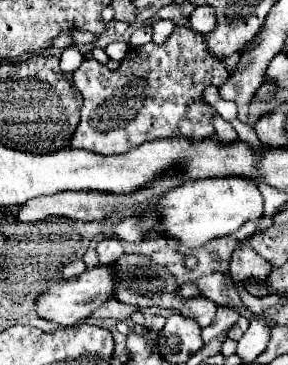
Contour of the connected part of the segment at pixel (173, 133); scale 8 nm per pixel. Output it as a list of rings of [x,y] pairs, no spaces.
[[[175,27],[169,39],[161,45],[147,43],[143,47],[133,47],[127,51],[129,57],[123,59],[117,71],[101,65],[95,59],[83,59],[81,67],[73,71],[73,83],[83,95],[81,123],[73,135],[71,147],[87,149],[101,155],[121,155],[145,141],[165,139],[165,137],[185,137],[185,139],[205,139],[215,133],[212,116],[215,112],[203,99],[203,89],[209,85],[221,87],[229,73],[225,65],[213,57],[205,45],[205,37],[189,27]]]

